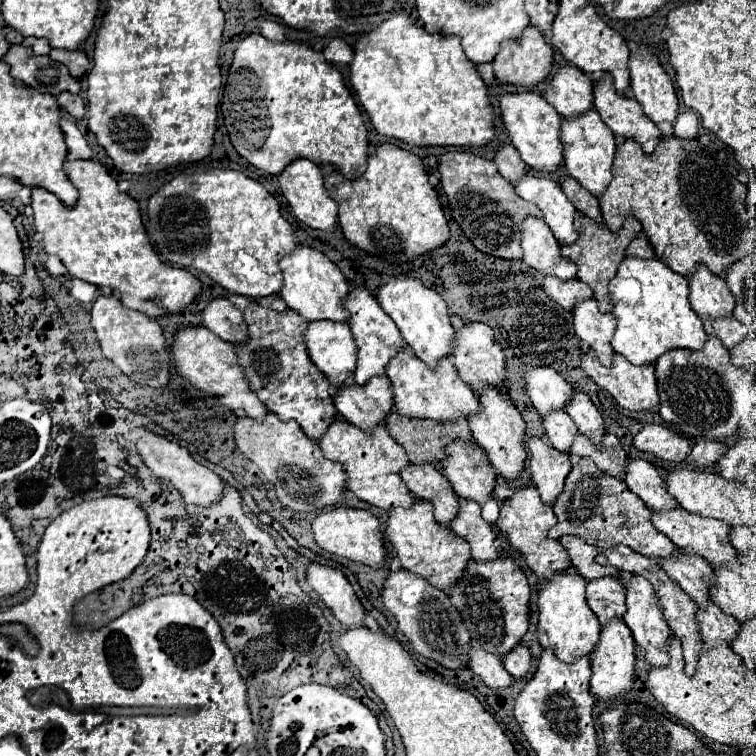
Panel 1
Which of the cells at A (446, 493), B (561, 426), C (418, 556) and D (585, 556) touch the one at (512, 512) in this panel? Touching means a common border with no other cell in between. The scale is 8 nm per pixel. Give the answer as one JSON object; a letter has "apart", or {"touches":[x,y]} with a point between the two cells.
{"A":"apart","B":"apart","C":"apart","D":{"touches":[567,553]}}

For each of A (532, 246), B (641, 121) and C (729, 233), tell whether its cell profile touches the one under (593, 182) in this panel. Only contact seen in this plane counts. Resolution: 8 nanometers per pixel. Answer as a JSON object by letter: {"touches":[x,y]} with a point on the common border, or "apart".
{"A":"apart","B":{"touches":[605,123]},"C":{"touches":[611,169]}}

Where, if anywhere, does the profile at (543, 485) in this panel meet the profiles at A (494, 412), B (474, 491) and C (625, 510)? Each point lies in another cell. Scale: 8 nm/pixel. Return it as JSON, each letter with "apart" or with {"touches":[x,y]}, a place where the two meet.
{"A":{"touches":[527,453]},"B":"apart","C":{"touches":[563,487]}}

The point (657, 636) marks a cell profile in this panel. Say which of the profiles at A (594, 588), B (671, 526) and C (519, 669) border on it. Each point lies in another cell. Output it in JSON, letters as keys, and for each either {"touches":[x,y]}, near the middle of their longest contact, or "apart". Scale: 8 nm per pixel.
{"A":{"touches":[625,601]},"B":"apart","C":"apart"}

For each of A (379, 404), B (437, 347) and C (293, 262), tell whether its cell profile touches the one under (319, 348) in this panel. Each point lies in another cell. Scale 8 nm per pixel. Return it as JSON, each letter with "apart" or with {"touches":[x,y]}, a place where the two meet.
{"A":{"touches":[343,385]},"B":"apart","C":{"touches":[328,320]}}

